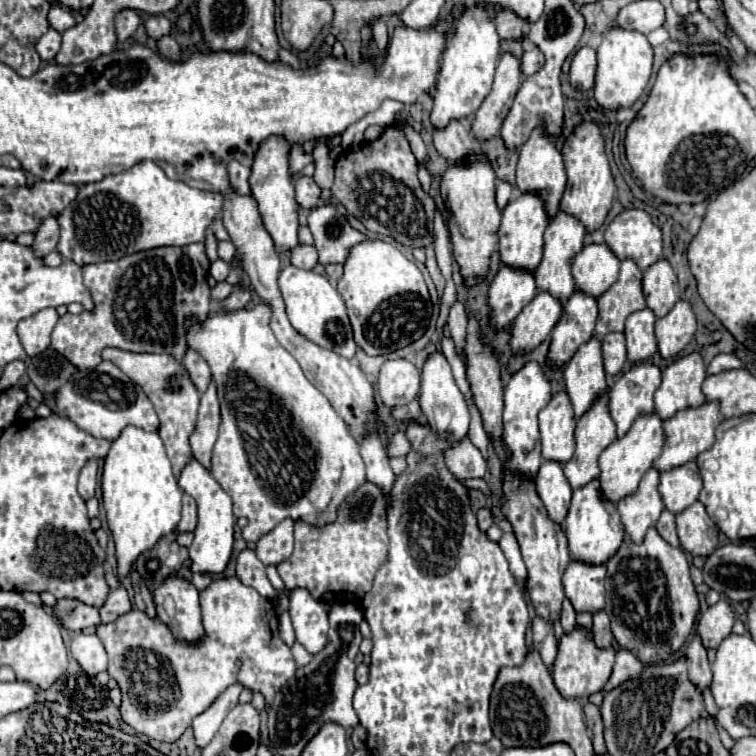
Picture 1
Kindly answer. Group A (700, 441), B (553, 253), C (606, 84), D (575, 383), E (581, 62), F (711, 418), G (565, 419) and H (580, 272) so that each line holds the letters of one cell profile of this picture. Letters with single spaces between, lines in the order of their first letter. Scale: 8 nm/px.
A F
B
C
D
E
G
H

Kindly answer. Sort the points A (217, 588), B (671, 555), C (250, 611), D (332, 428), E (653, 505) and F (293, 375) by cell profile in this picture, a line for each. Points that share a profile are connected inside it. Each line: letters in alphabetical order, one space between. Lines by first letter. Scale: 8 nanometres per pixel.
A C
B
D F
E

